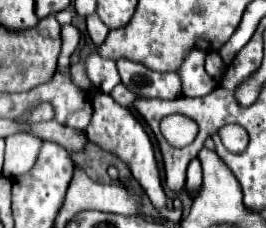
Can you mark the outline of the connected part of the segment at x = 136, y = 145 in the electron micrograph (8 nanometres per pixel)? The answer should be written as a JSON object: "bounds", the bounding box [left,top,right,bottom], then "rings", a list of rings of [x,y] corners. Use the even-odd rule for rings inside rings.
{"bounds":[85,94,167,210],"rings":[[[97,94],[93,98],[93,116],[89,126],[85,128],[85,134],[91,142],[99,144],[103,150],[109,150],[113,154],[117,154],[123,162],[127,162],[133,178],[139,182],[139,186],[145,190],[145,194],[149,196],[151,204],[161,210],[167,206],[167,196],[161,184],[161,176],[159,176],[159,166],[157,166],[157,158],[155,158],[155,148],[153,142],[149,138],[149,134],[145,132],[143,124],[139,122],[139,118],[125,106],[117,104],[111,96],[107,94]]]}

